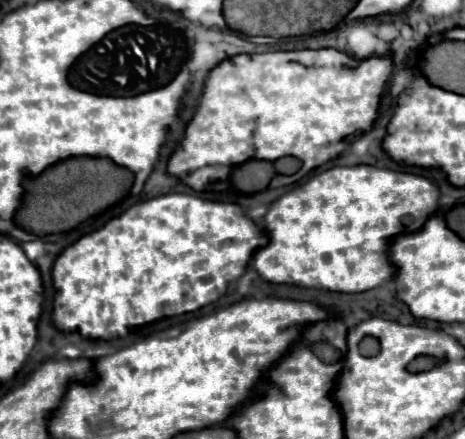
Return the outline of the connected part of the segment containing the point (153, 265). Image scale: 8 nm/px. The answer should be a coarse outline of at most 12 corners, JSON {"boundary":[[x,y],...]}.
{"boundary":[[138,203],[54,261],[52,323],[126,337],[218,301],[266,235]]}

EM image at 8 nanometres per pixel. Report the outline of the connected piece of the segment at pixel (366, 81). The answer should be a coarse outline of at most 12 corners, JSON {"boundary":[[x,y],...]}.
{"boundary":[[234,55],[168,175],[200,191],[248,159],[298,177],[368,131],[388,57]]}

